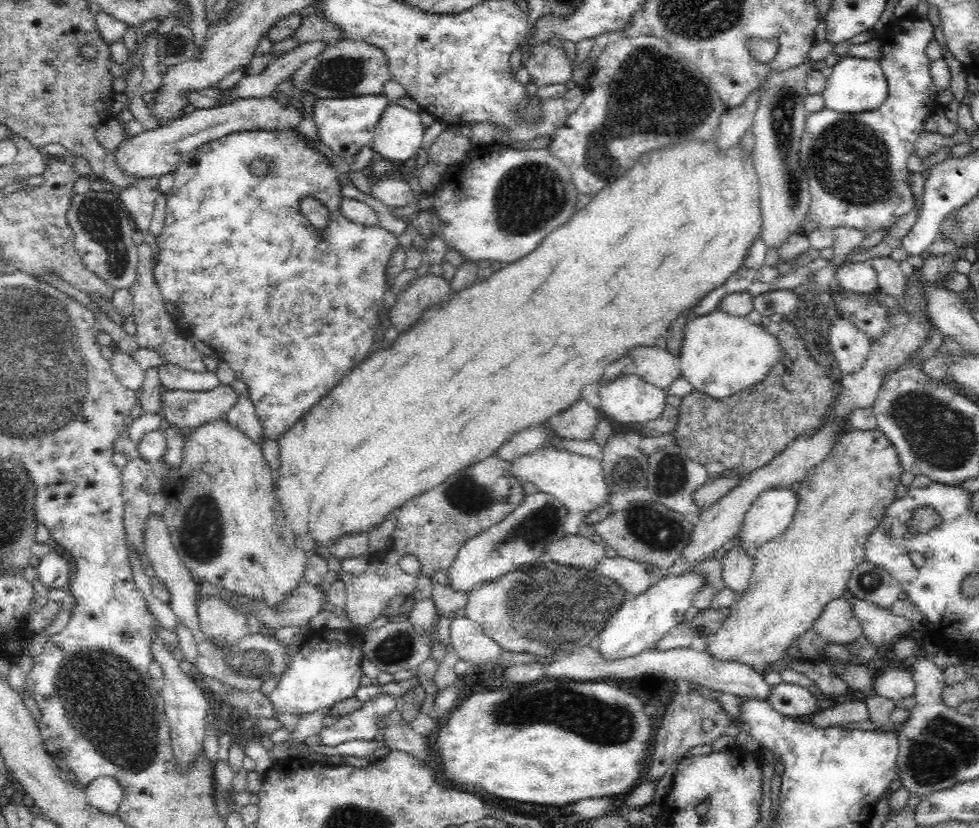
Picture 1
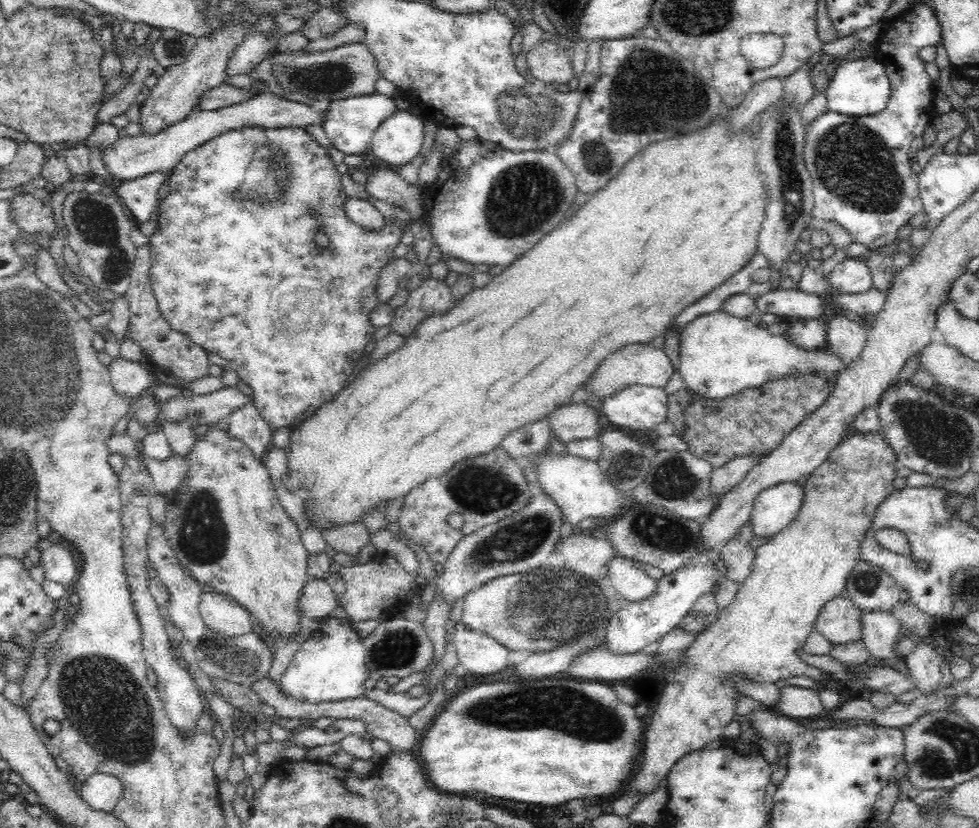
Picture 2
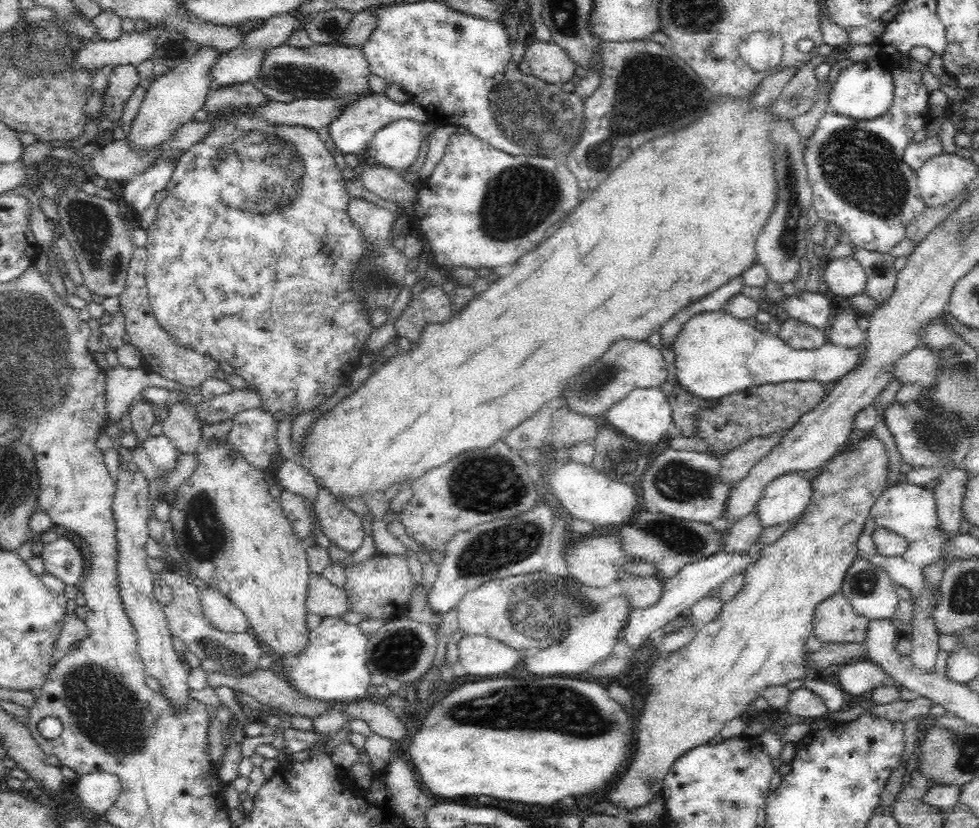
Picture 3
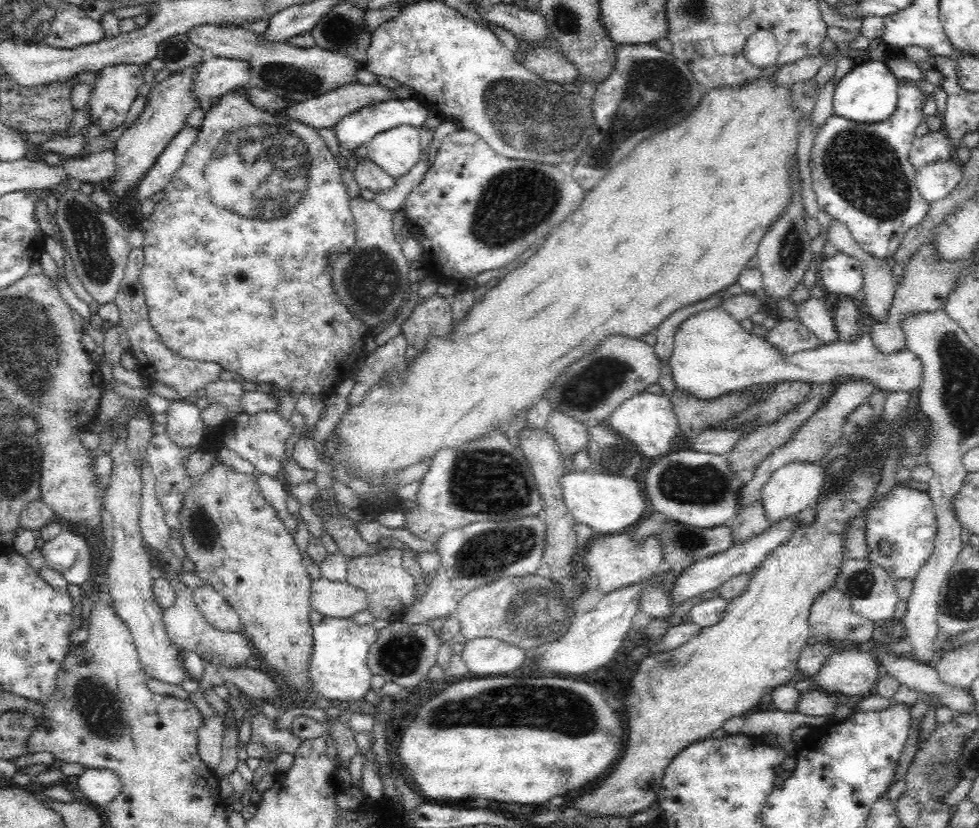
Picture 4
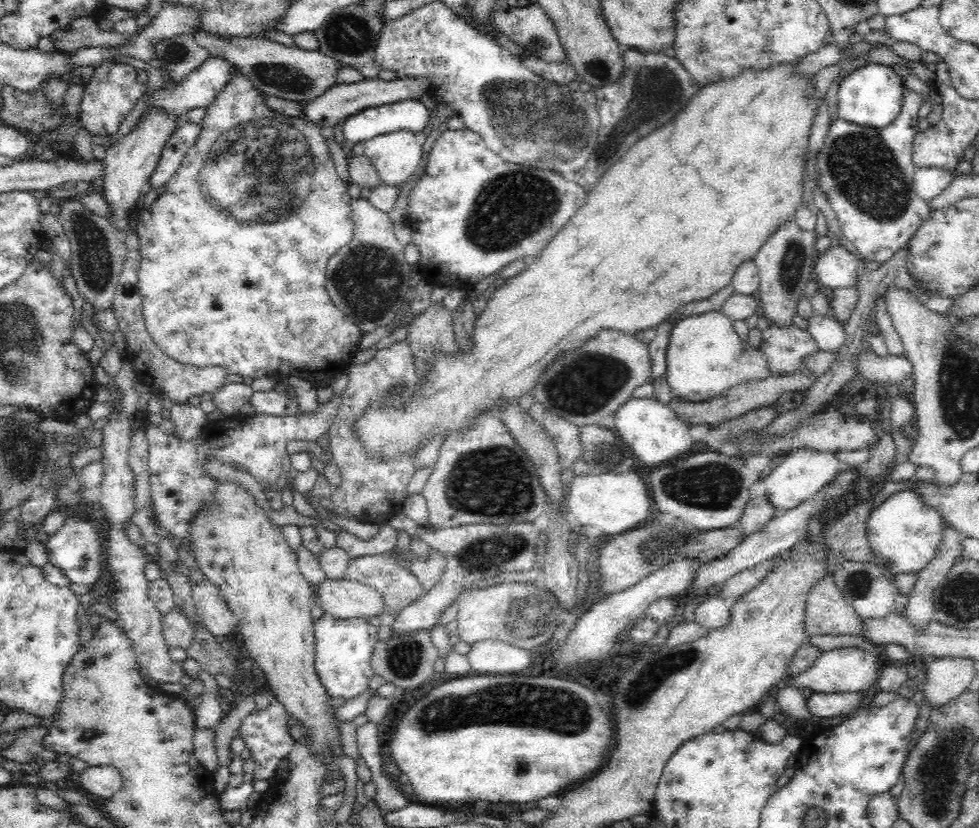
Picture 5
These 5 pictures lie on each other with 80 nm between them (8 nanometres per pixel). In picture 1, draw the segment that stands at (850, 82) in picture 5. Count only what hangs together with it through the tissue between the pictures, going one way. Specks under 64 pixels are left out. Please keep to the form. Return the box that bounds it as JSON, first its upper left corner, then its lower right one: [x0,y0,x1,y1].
[822,54,888,112]

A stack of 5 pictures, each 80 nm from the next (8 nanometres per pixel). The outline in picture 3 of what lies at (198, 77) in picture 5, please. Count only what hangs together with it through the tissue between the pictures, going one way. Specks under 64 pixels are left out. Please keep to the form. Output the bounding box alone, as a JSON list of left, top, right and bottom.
[211,13,306,86]

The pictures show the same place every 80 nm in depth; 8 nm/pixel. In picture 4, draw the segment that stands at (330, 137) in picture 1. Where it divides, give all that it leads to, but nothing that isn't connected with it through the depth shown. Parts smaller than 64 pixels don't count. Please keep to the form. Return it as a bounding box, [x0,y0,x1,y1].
[332,98,429,151]

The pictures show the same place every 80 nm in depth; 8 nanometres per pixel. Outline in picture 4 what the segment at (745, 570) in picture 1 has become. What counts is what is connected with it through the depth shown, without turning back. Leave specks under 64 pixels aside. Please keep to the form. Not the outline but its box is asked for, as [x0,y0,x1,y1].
[731,500,769,546]

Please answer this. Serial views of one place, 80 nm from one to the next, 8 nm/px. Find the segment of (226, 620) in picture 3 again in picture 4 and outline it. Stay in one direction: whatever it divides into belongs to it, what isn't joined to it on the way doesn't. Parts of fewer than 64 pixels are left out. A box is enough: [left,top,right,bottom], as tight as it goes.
[193,585,242,632]

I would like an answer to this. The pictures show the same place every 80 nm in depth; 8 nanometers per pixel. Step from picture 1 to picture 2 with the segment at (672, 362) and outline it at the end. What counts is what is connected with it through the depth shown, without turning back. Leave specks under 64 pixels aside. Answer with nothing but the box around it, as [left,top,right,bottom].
[586,344,675,401]

